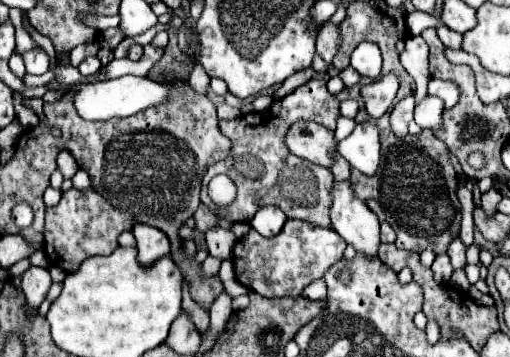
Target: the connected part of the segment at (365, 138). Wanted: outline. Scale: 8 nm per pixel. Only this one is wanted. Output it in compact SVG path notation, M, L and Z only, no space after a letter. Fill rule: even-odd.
M370 123L356 125L356 129L338 143L338 151L354 169L372 177L380 167L378 129Z

